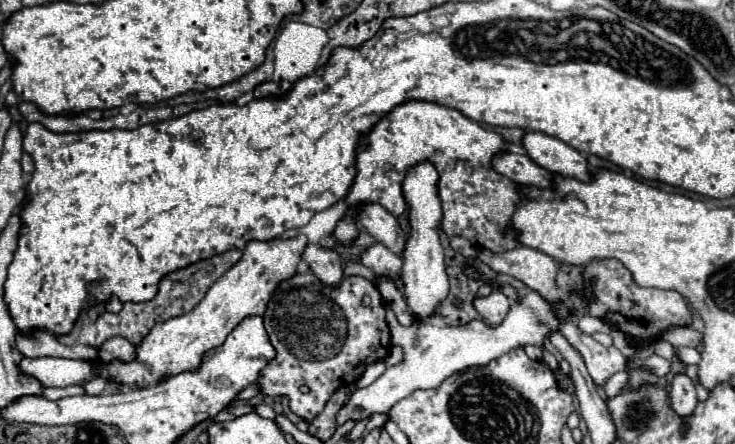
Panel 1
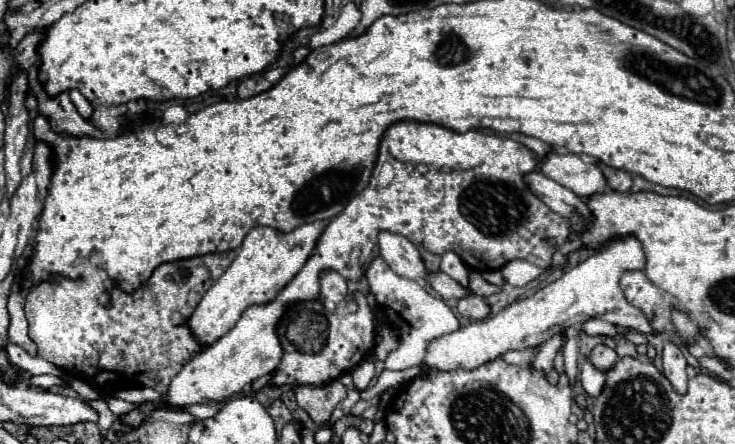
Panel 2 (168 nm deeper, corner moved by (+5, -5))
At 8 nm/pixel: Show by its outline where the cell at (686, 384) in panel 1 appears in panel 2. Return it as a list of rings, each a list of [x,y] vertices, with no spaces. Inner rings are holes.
[[[665,341],[665,347],[663,347],[663,375],[671,381],[671,385],[679,393],[687,391],[685,367],[687,367],[687,361],[685,361],[679,345],[673,343],[673,341]]]

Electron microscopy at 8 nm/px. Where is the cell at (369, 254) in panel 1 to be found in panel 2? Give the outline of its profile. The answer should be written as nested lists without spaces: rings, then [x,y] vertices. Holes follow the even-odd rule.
[[[381,257],[371,261],[371,265],[365,271],[365,277],[369,281],[369,291],[375,295],[377,307],[385,313],[389,321],[389,327],[393,327],[399,333],[399,347],[391,351],[385,359],[387,369],[399,371],[421,363],[425,359],[431,341],[459,329],[459,321],[455,313],[443,303],[443,299],[429,295],[417,281],[399,277]]]

